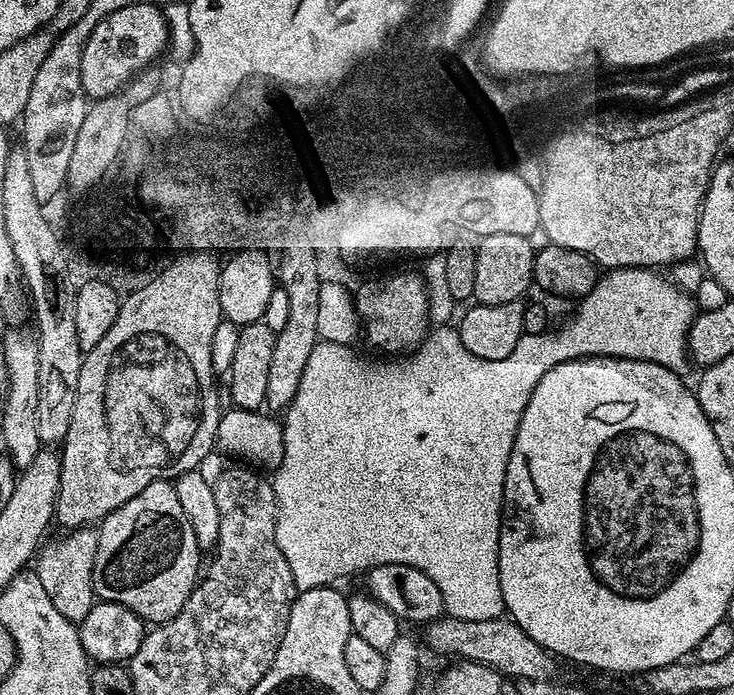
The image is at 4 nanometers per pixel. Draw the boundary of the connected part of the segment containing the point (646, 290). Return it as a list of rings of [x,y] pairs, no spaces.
[[[613,268],[605,271],[603,275],[597,279],[595,286],[586,293],[579,301],[580,304],[576,308],[576,317],[569,322],[565,328],[549,330],[542,334],[530,334],[520,339],[518,346],[514,346],[514,350],[510,354],[506,354],[506,358],[501,360],[491,360],[490,358],[478,358],[478,354],[470,354],[470,350],[466,350],[466,346],[462,346],[462,338],[459,331],[452,326],[436,326],[429,331],[428,335],[416,345],[415,349],[409,351],[400,360],[392,358],[389,364],[380,364],[377,368],[371,368],[362,357],[356,352],[351,352],[353,349],[346,344],[331,344],[318,342],[314,346],[314,350],[310,354],[310,360],[306,362],[306,370],[302,374],[302,382],[298,382],[298,394],[294,394],[291,404],[286,409],[286,417],[282,420],[284,431],[284,457],[281,464],[274,472],[274,487],[276,489],[276,541],[282,550],[282,554],[286,558],[286,562],[290,562],[290,574],[292,575],[292,585],[300,592],[305,592],[311,588],[326,588],[335,585],[336,580],[340,580],[343,576],[348,576],[351,572],[363,573],[374,566],[382,566],[383,564],[401,564],[402,566],[414,566],[414,570],[422,570],[422,574],[426,574],[434,582],[434,586],[438,586],[438,590],[442,590],[442,602],[444,603],[444,611],[447,615],[454,618],[462,618],[466,622],[482,622],[483,620],[497,619],[505,611],[504,599],[502,598],[502,582],[500,581],[500,517],[504,506],[504,483],[506,482],[506,462],[510,458],[510,450],[514,446],[514,438],[518,430],[518,422],[522,418],[522,414],[526,410],[526,402],[530,402],[530,394],[534,390],[534,386],[538,386],[540,379],[551,370],[554,366],[558,366],[567,360],[583,360],[585,356],[621,356],[624,360],[645,360],[646,362],[654,362],[658,366],[666,366],[671,372],[684,374],[687,368],[690,368],[690,357],[688,354],[688,331],[694,319],[694,300],[689,293],[675,284],[667,275],[659,276],[659,271],[650,268]]]

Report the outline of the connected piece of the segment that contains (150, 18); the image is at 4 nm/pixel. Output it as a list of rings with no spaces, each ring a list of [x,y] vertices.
[[[138,2],[134,6],[126,6],[114,14],[107,16],[90,34],[90,38],[84,47],[82,54],[82,86],[84,93],[89,98],[112,96],[119,92],[136,73],[143,73],[148,63],[169,47],[169,25],[165,19],[165,13],[160,8],[156,9],[152,4]]]

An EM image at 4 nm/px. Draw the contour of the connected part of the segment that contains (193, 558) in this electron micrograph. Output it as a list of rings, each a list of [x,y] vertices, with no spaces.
[[[164,478],[149,479],[142,494],[130,498],[130,502],[118,506],[118,510],[99,521],[98,531],[100,537],[98,554],[94,558],[93,593],[101,601],[126,606],[126,610],[152,626],[165,624],[167,620],[177,616],[182,606],[186,606],[186,598],[190,598],[197,586],[202,572],[202,550],[194,538],[192,519],[186,514],[186,510],[182,510],[182,502],[178,502],[175,487]]]

